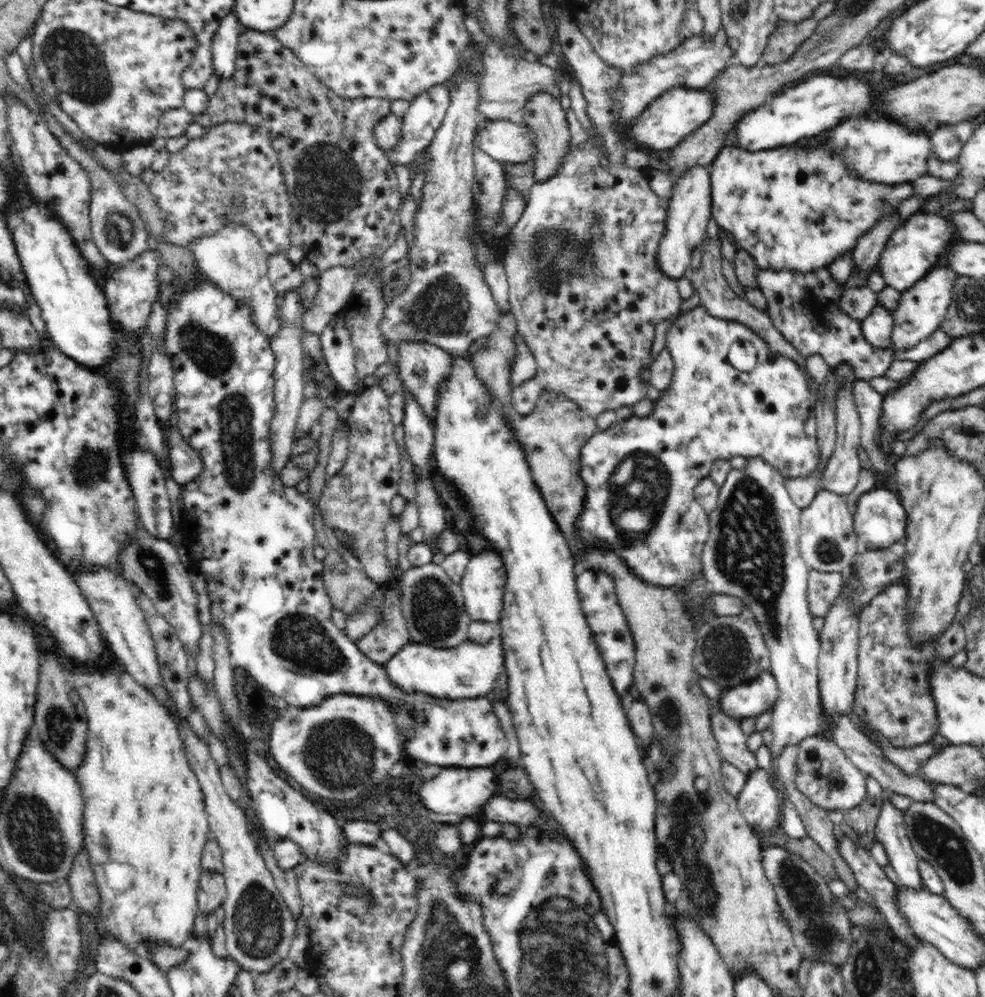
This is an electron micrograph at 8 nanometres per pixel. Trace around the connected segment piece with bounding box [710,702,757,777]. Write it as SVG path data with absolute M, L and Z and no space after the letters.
M718 702L710 704L710 727L717 741L723 760L744 773L745 777L756 770L757 757L748 750L748 737L740 729L740 721L723 713Z

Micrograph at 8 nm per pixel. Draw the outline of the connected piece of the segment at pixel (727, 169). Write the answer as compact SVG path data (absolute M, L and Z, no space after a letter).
M736 144L720 149L709 164L711 217L719 228L728 232L762 270L792 270L808 274L826 268L834 260L852 250L859 238L884 215L896 213L899 202L913 196L913 184L879 184L869 182L848 170L842 156L834 154L825 144L798 148L795 144L750 152Z

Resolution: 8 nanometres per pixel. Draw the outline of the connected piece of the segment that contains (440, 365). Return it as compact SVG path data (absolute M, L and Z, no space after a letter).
M404 340L404 342L398 342L397 346L399 354L398 376L434 425L440 382L444 382L444 378L448 378L448 374L452 370L452 357L450 357L450 353L427 342L405 342Z

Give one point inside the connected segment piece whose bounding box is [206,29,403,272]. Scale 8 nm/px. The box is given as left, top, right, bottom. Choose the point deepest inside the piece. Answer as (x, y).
(345, 204)

